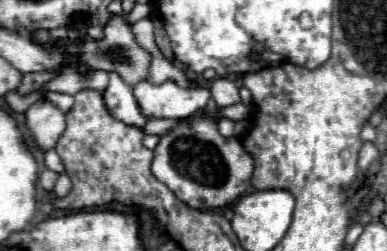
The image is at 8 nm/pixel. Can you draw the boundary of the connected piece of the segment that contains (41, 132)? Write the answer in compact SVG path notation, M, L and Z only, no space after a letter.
M41 97L27 109L27 127L43 151L53 149L65 129L65 113Z

